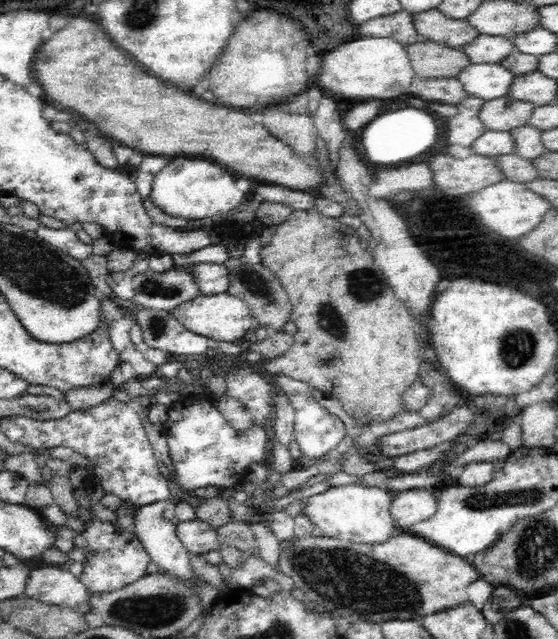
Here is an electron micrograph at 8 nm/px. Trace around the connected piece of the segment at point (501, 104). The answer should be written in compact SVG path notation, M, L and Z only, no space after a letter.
M510 96L485 101L480 109L480 121L492 131L512 131L528 125L536 104Z

